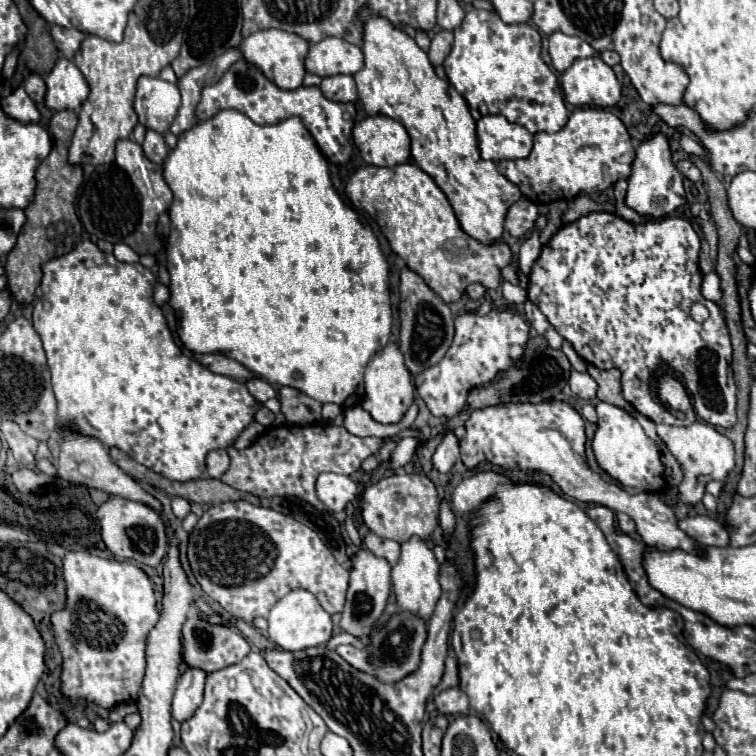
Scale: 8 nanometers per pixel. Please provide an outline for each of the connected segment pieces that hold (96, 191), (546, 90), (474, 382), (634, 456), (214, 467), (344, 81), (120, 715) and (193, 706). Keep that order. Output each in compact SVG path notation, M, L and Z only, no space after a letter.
M119 140L115 162L95 166L85 178L79 194L79 218L85 230L111 244L127 244L137 254L157 254L163 244L155 234L157 218L169 210L173 194L163 180L163 168L145 158L141 146L133 140Z
M469 10L455 32L455 46L443 68L447 72L449 82L455 90L467 100L471 108L479 108L483 104L483 116L487 114L503 114L507 120L513 120L525 126L531 134L537 132L557 132L565 126L569 114L565 108L563 92L559 88L555 72L541 60L541 36L529 24L505 24L497 12L489 10Z
M491 310L485 316L477 316L473 312L457 316L455 338L445 358L415 376L415 388L425 400L429 412L433 416L445 418L457 416L465 406L471 388L495 380L499 370L509 370L523 356L525 344L529 340L529 330L529 324L517 312L509 310Z
M597 402L595 410L599 416L599 424L597 424L597 432L593 438L593 452L599 452L597 454L599 466L609 476L619 480L623 486L635 488L639 492L663 490L667 482L663 476L663 464L659 460L659 450L651 442L651 438L643 432L641 424L625 410L613 404L607 404L607 402Z
M211 450L211 452L207 454L207 474L209 474L211 478L223 476L227 468L229 468L227 450Z
M329 76L321 82L321 92L325 98L335 102L353 102L357 98L357 88L353 76Z
M117 704L117 708L111 708L111 720L123 720L127 714L137 712L137 704Z
M187 668L177 684L173 704L171 704L171 716L177 722L185 722L193 716L193 712L199 708L203 700L203 686L205 686L205 672L199 668Z

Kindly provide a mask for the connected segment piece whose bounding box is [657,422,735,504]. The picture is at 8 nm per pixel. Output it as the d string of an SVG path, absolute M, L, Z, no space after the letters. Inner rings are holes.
M695 422L691 426L667 426L667 424L657 424L657 434L669 448L669 452L677 458L677 462L683 468L683 482L678 485L679 498L685 504L697 504L701 502L705 494L705 484L712 480L721 480L725 482L727 474L733 470L733 442L719 434L711 424L707 422Z

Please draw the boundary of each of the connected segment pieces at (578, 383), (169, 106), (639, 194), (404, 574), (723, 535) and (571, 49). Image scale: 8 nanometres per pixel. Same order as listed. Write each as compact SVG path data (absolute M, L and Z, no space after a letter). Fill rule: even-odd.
M573 370L571 378L569 378L569 386L571 386L573 394L577 394L583 400L593 400L597 394L597 382L587 372Z
M141 76L137 82L135 112L139 122L155 132L167 132L181 104L179 88L163 78Z
M655 134L653 138L645 140L637 148L637 158L633 162L633 172L629 176L629 188L625 194L625 206L635 210L641 216L649 218L663 218L669 212L685 206L685 188L683 176L671 162L671 150L665 134Z
M411 536L401 544L401 556L397 564L391 568L391 582L393 592L397 596L397 604L401 610L413 610L417 616L429 620L435 604L441 596L441 584L439 584L439 562L435 560L433 550L417 536Z
M689 516L679 520L679 528L703 546L729 546L729 536L723 524L711 516Z
M553 32L549 36L549 54L551 54L553 68L557 72L563 72L575 60L593 56L595 50L585 40L581 40L579 36L567 36L563 32Z

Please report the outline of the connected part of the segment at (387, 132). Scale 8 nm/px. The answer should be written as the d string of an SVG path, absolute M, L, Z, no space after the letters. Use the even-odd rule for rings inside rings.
M367 116L353 126L353 142L367 164L397 166L409 160L409 134L389 116Z

